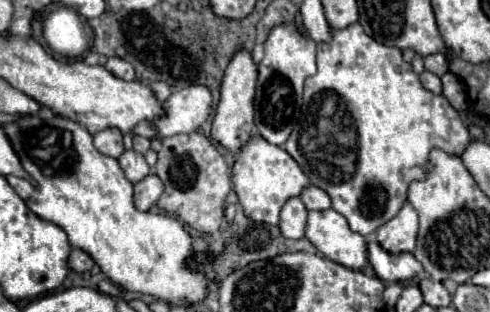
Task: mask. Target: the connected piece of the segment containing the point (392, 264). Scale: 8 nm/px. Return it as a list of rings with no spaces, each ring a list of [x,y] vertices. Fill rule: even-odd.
[[[368,243],[368,259],[376,275],[388,283],[406,283],[424,275],[422,263],[412,253],[390,255],[378,243]]]

